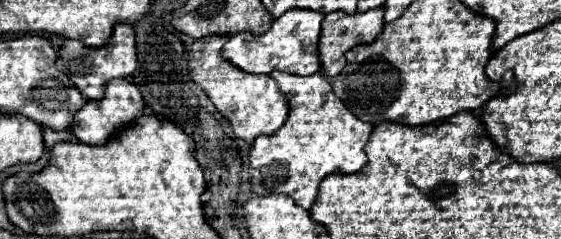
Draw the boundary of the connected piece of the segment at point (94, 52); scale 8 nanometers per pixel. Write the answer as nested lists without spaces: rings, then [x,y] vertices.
[[[115,25],[113,35],[103,47],[87,47],[85,43],[65,39],[57,51],[57,67],[63,71],[75,87],[87,97],[87,99],[103,99],[103,91],[107,81],[117,77],[129,77],[137,69],[137,55],[135,55],[135,31],[131,25]]]

